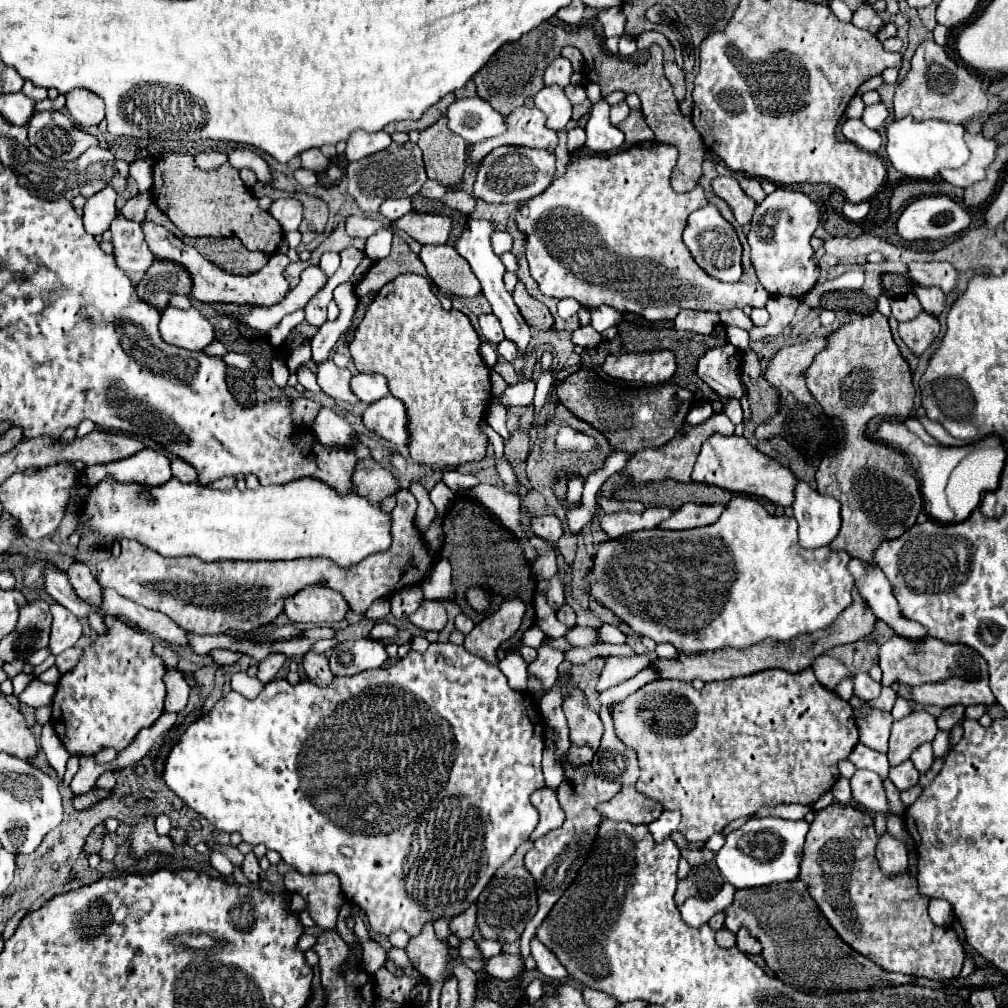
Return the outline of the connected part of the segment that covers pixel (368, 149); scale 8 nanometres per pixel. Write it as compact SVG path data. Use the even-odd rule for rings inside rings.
M356 130L350 134L348 138L348 146L346 146L346 158L348 160L360 160L366 158L374 152L380 152L384 148L388 148L392 142L390 134L380 130L380 132L364 132L364 130Z

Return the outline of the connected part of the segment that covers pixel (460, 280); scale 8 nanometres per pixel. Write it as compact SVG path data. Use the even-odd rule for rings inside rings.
M422 246L420 260L424 262L428 276L442 294L450 296L476 296L480 294L480 282L472 274L472 268L452 246Z

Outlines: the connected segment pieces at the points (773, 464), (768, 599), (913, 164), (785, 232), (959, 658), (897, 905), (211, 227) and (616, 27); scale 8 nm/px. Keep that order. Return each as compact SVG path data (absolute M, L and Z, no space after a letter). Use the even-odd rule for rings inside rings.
M712 434L704 444L698 454L692 480L700 484L710 484L718 486L728 492L736 494L746 494L746 496L758 496L766 498L774 504L780 506L790 506L794 500L794 484L796 476L784 468L780 462L760 454L744 436L722 436L722 434Z
M734 496L728 502L728 510L718 518L718 522L704 526L704 528L692 528L684 532L674 532L674 530L662 530L662 528L652 528L652 530L640 530L634 534L644 534L644 538L630 538L622 536L618 540L604 540L598 544L596 556L592 558L592 570L584 576L584 592L588 594L590 600L600 602L604 608L612 610L622 622L626 622L638 636L648 636L654 642L668 642L676 650L684 654L704 654L704 652L716 652L724 648L738 648L744 650L756 642L762 642L766 638L774 638L780 642L788 642L794 636L816 632L820 628L828 628L832 620L838 618L838 614L852 604L852 576L846 570L846 564L850 556L846 552L834 552L828 546L816 548L816 550L806 550L798 546L798 534L796 534L796 520L786 518L786 516L770 516L764 506L746 496Z
M912 118L894 120L886 126L888 132L888 160L902 176L912 180L934 180L944 168L960 168L970 158L970 150L964 142L964 126L944 120L914 122Z
M778 188L756 206L750 222L748 244L752 250L752 266L756 268L760 284L768 292L800 298L814 286L818 274L814 270L816 264L812 260L814 250L810 248L810 238L818 220L818 206L804 192Z
M892 636L888 642L880 646L880 668L882 668L882 686L888 688L894 682L902 682L908 686L916 686L930 680L948 680L948 678L964 678L964 680L980 680L988 678L986 660L972 648L964 644L944 644L936 638L922 638L920 642Z
M830 804L824 810L814 812L814 822L806 836L804 860L800 866L800 880L808 886L812 900L818 910L828 918L830 926L840 934L848 946L852 946L862 956L874 960L888 972L900 972L906 976L924 976L930 980L950 980L956 978L964 966L964 950L952 928L938 928L928 918L928 896L918 892L916 880L910 874L884 876L874 858L874 846L878 836L874 832L874 820L870 814L846 804Z
M160 154L154 164L152 196L156 206L186 236L238 236L248 250L260 250L264 254L274 254L284 236L280 224L270 216L270 212L258 208L256 198L240 180L238 170L228 162L214 172L204 172L194 166L192 156Z
M618 8L612 10L604 10L600 14L594 16L594 26L600 30L602 38L610 38L610 36L622 36L624 32L624 14Z

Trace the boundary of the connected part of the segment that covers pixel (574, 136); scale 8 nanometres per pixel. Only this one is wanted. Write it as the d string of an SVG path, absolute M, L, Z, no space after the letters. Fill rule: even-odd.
M574 126L567 132L567 148L569 153L573 153L574 150L578 150L582 144L584 144L584 130L580 126Z

